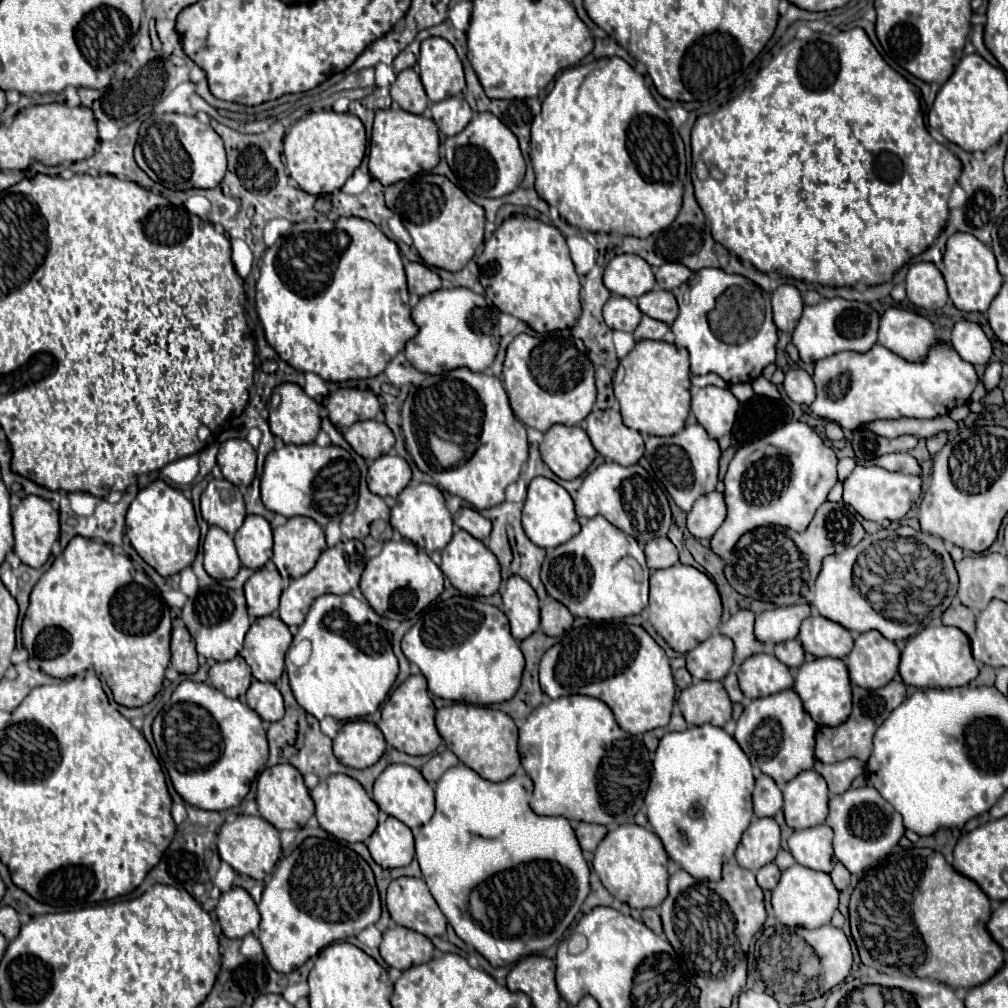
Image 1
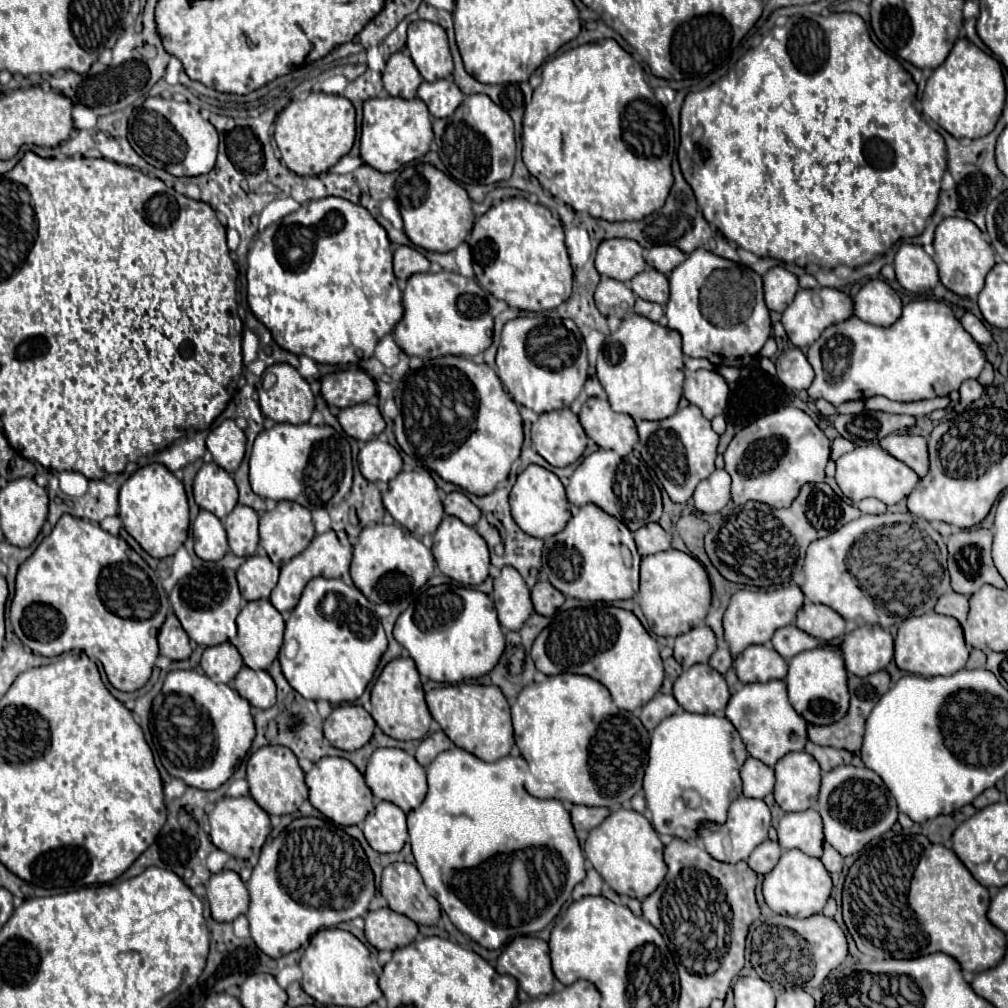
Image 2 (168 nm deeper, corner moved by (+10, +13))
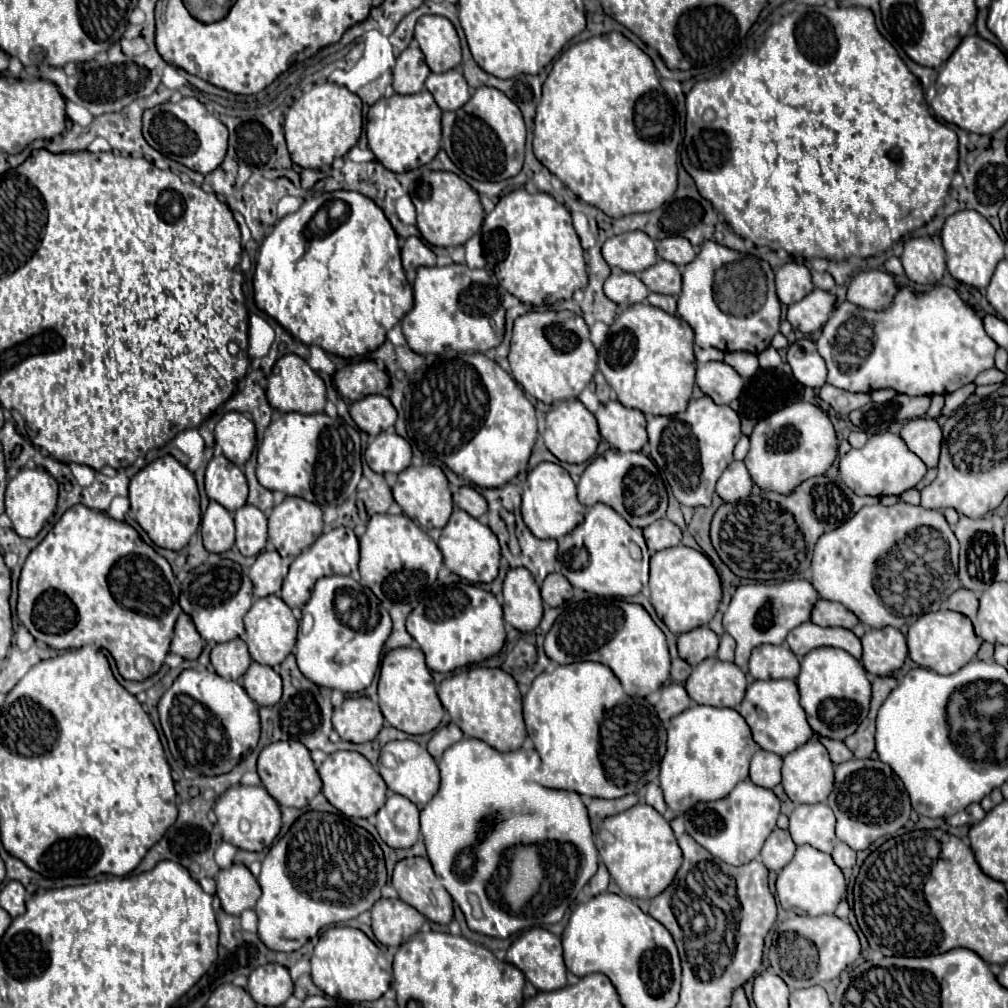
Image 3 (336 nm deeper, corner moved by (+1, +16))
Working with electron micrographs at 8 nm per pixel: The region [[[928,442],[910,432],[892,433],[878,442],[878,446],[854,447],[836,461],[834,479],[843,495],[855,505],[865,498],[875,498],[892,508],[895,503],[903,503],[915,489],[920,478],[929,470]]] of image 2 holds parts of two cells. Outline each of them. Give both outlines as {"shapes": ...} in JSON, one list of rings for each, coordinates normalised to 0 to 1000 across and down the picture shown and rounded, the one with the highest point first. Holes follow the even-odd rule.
{"shapes":[[[[903,429],[885,430],[871,438],[871,443],[880,447],[898,461],[904,463],[912,474],[922,466],[921,438],[914,433],[906,433]]],[[[871,442],[847,443],[843,449],[838,449],[830,455],[829,462],[827,475],[836,491],[847,501],[858,494],[866,493],[885,504],[885,501],[892,497],[896,499],[913,476],[904,463]]]]}

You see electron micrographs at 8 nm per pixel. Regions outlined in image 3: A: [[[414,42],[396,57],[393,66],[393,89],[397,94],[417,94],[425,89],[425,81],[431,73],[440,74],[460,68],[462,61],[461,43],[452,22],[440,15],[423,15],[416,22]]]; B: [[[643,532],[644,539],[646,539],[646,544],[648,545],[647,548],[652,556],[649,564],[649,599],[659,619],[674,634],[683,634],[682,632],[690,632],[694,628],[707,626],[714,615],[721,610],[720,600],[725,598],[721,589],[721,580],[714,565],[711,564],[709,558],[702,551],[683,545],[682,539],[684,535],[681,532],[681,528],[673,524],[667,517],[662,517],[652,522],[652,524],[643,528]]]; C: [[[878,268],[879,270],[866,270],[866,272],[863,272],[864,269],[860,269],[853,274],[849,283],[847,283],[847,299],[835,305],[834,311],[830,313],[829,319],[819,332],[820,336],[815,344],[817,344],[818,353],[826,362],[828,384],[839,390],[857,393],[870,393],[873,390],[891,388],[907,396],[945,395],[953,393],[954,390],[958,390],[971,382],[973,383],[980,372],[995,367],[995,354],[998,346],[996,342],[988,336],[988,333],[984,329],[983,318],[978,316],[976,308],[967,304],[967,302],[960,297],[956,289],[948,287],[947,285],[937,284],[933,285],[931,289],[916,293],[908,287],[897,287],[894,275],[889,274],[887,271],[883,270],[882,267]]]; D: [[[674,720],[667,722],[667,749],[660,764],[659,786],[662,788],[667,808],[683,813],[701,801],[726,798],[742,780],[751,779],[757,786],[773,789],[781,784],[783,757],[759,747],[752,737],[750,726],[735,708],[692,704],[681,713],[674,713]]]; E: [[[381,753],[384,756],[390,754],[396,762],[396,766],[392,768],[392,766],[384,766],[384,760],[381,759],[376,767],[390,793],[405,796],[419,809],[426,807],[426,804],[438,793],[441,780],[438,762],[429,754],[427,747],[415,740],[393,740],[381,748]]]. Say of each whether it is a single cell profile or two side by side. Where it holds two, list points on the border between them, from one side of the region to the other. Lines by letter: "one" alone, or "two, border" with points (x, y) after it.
A: two, border (414, 41), (424, 57), (431, 72)
B: two, border (681, 543), (666, 547), (651, 553)
C: two, border (898, 287), (891, 301), (885, 307), (878, 310), (867, 309), (846, 299)
D: two, border (759, 747), (750, 758), (748, 765), (749, 778)
E: one

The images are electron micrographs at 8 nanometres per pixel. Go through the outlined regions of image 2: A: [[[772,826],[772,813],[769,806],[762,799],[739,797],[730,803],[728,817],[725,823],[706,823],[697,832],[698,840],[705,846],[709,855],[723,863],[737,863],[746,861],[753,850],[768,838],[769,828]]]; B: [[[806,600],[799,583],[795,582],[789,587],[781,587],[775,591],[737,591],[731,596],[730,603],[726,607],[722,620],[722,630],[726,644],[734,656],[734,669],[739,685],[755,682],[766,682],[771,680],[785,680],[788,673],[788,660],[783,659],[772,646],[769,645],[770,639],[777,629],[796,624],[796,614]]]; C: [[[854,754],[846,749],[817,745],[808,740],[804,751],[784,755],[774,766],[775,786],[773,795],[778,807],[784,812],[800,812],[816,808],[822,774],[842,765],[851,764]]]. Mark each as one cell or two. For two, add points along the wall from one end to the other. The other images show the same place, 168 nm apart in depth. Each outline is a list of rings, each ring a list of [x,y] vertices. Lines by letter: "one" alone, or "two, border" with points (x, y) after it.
A: one
B: two, border (768, 645), (765, 643), (749, 644), (734, 656)
C: two, border (804, 751), (814, 758), (822, 773)

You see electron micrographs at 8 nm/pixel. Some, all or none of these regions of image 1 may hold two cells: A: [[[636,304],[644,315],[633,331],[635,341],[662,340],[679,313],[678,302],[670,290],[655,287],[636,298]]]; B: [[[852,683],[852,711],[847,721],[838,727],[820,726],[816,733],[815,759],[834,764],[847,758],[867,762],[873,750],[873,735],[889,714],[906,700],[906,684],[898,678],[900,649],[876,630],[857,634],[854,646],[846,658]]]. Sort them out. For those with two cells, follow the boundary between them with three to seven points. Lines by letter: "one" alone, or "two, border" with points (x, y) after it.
A: two, border (644, 315), (650, 315), (663, 321), (669, 327)
B: two, border (897, 677), (874, 689), (866, 689), (856, 684), (852, 685)

